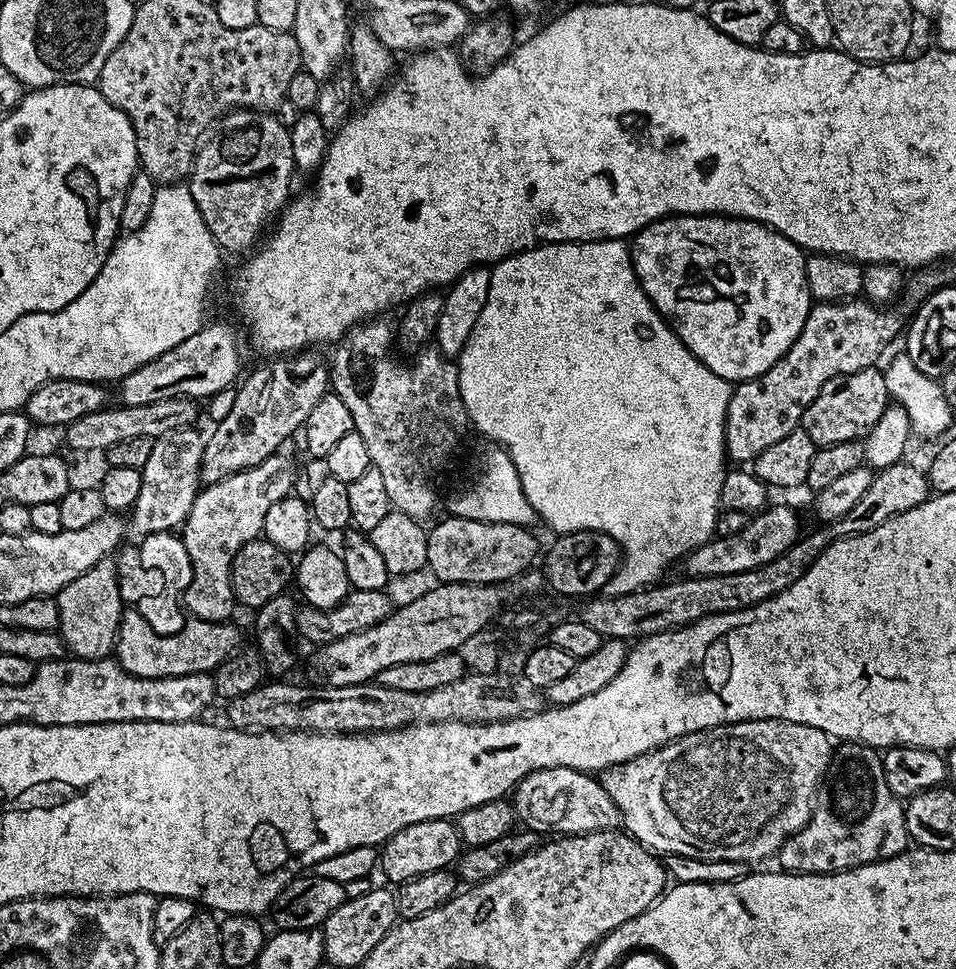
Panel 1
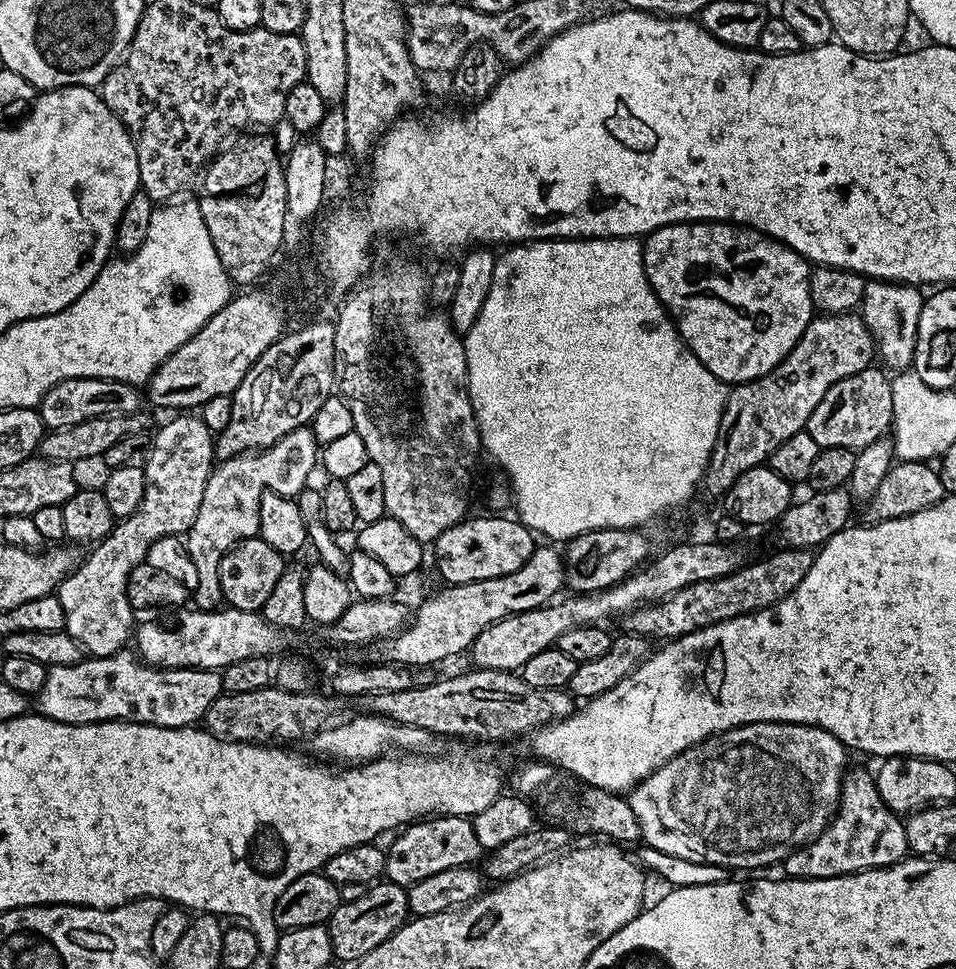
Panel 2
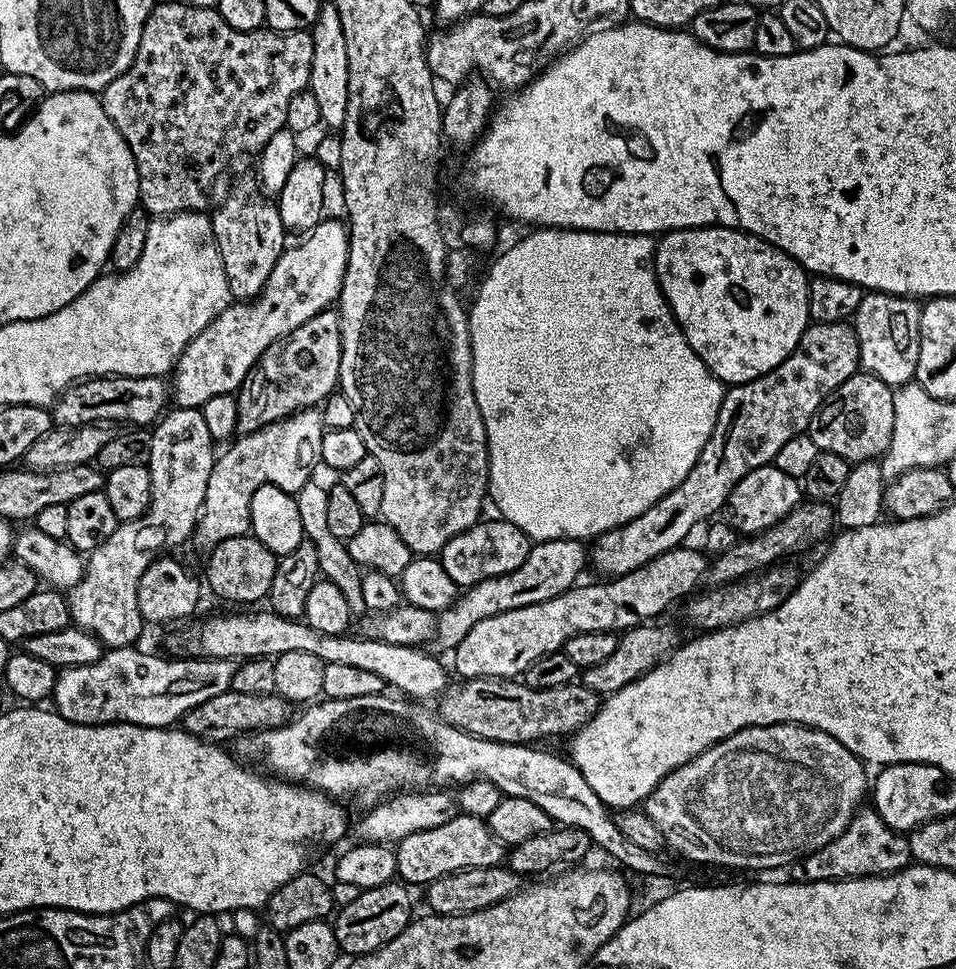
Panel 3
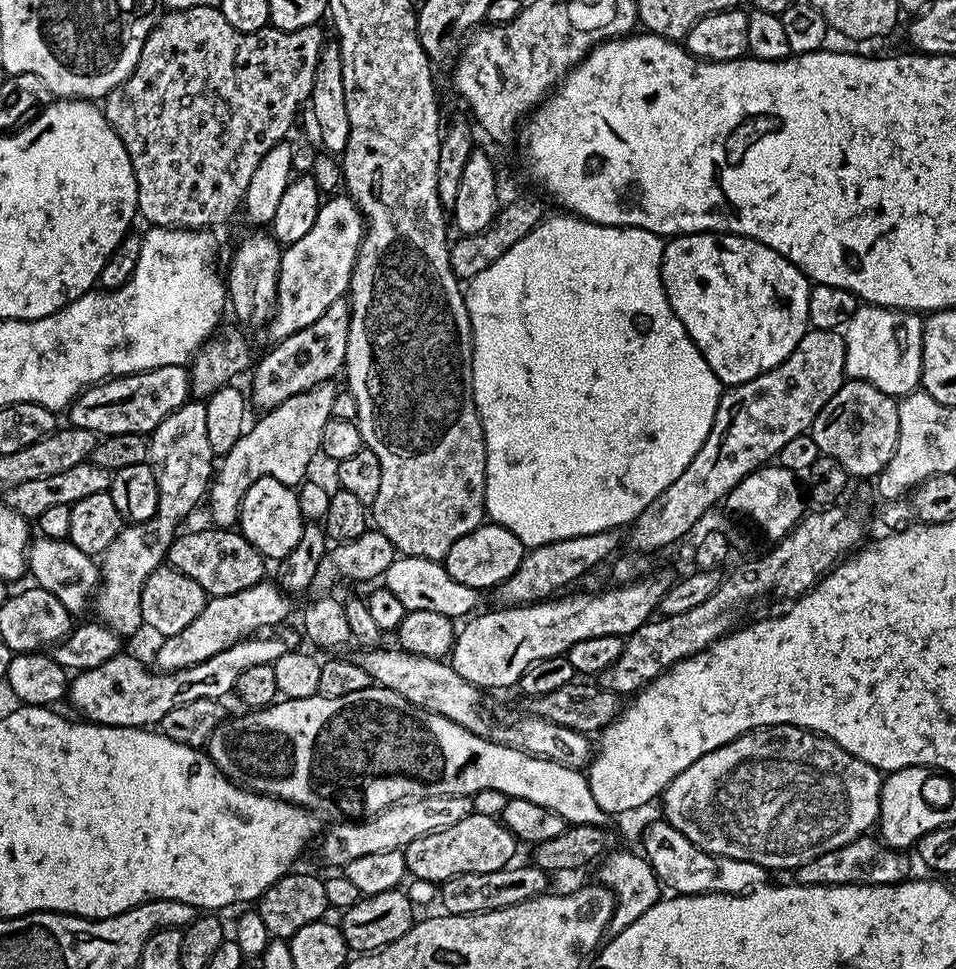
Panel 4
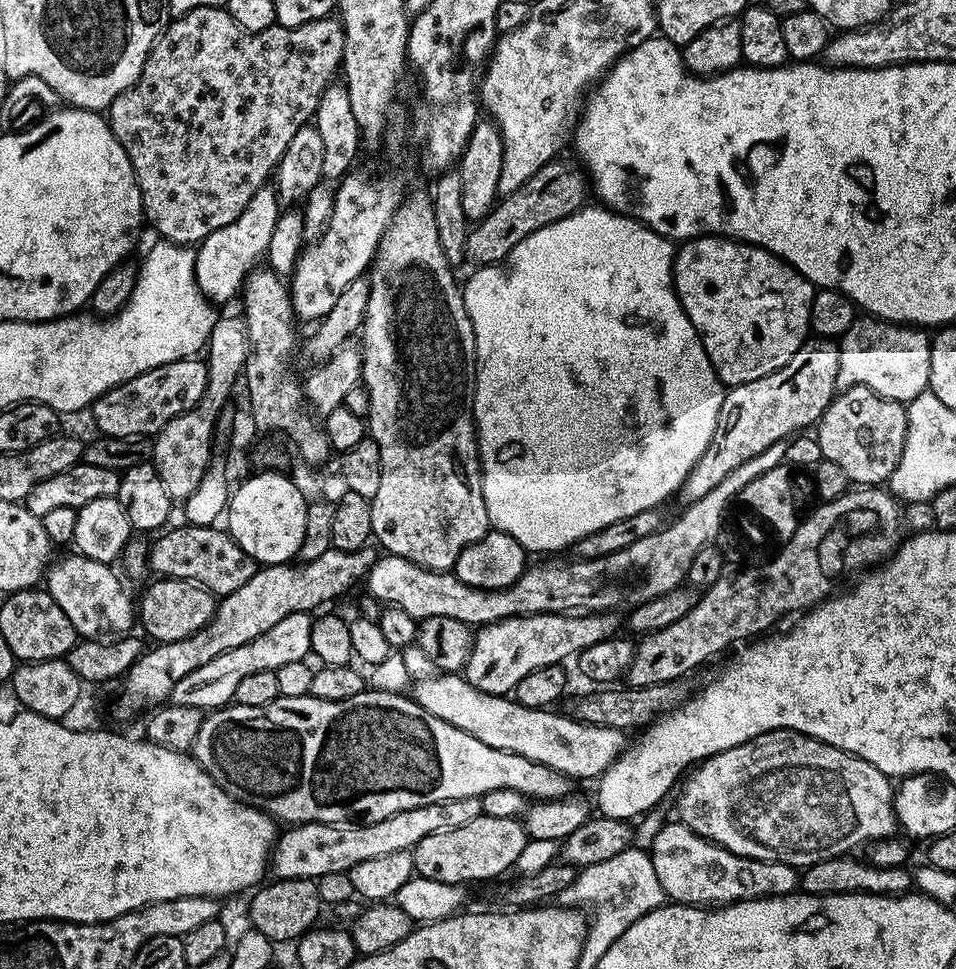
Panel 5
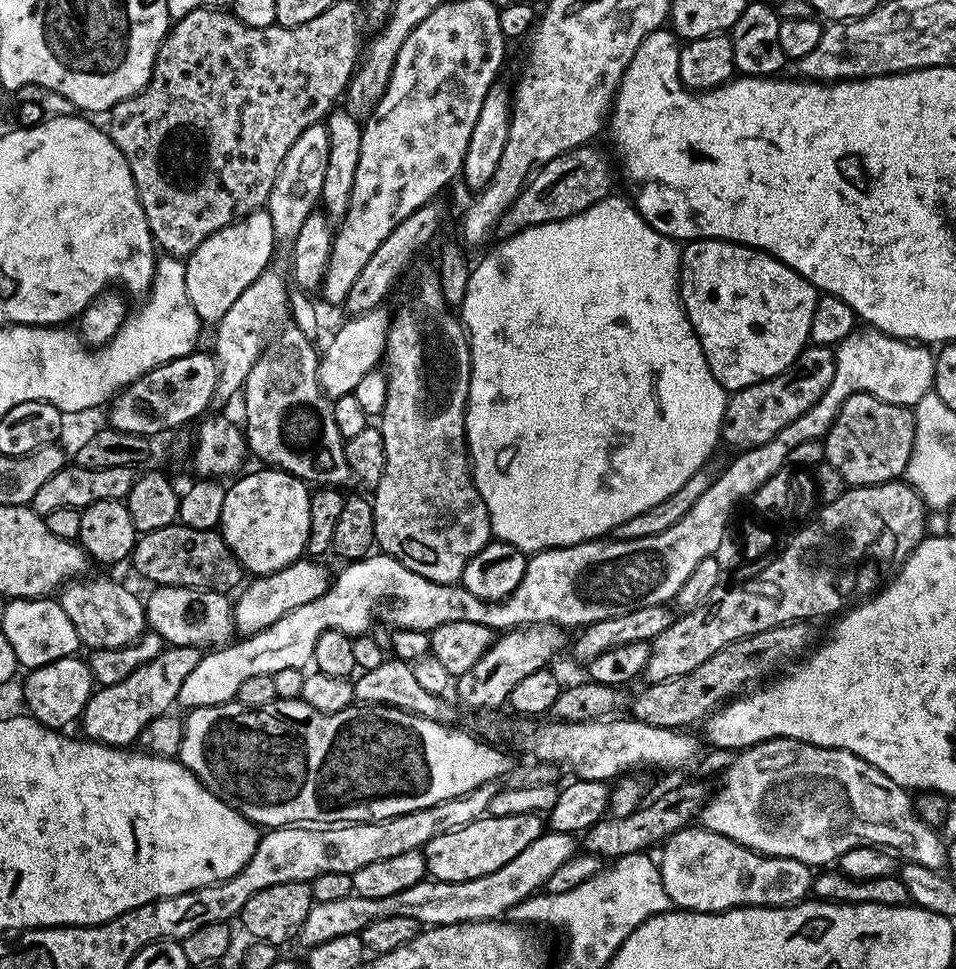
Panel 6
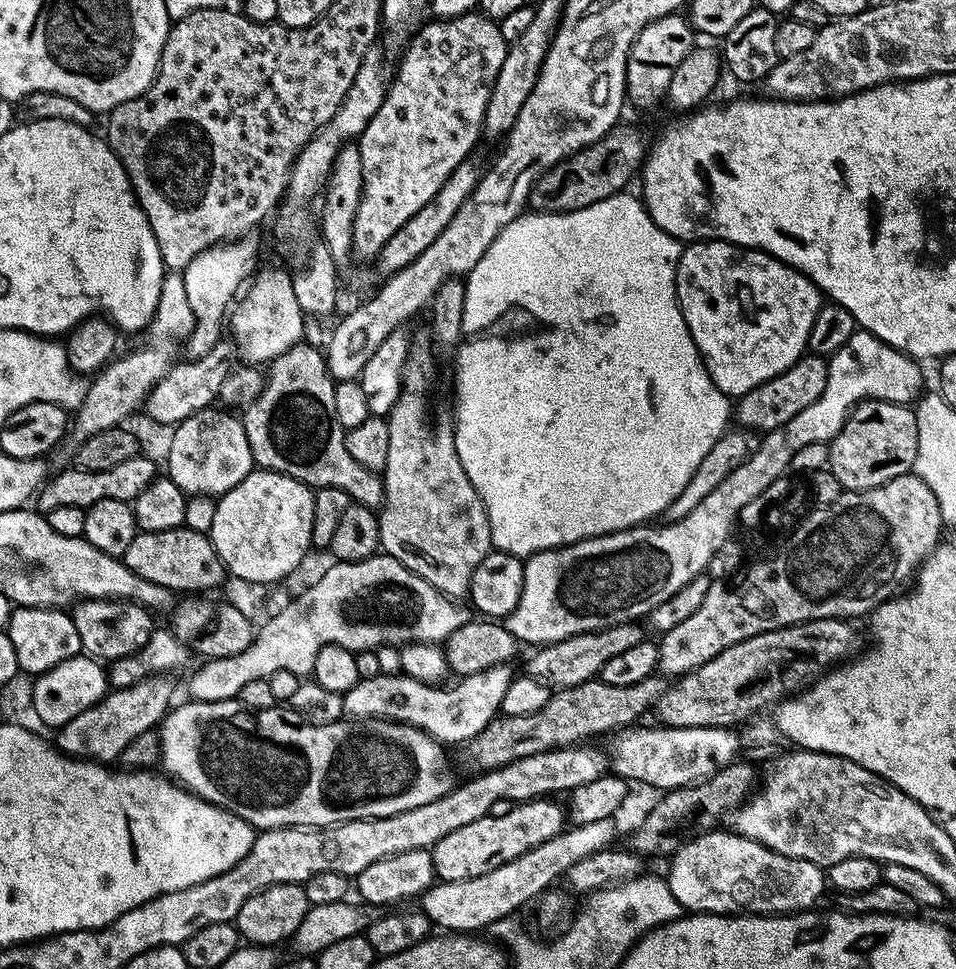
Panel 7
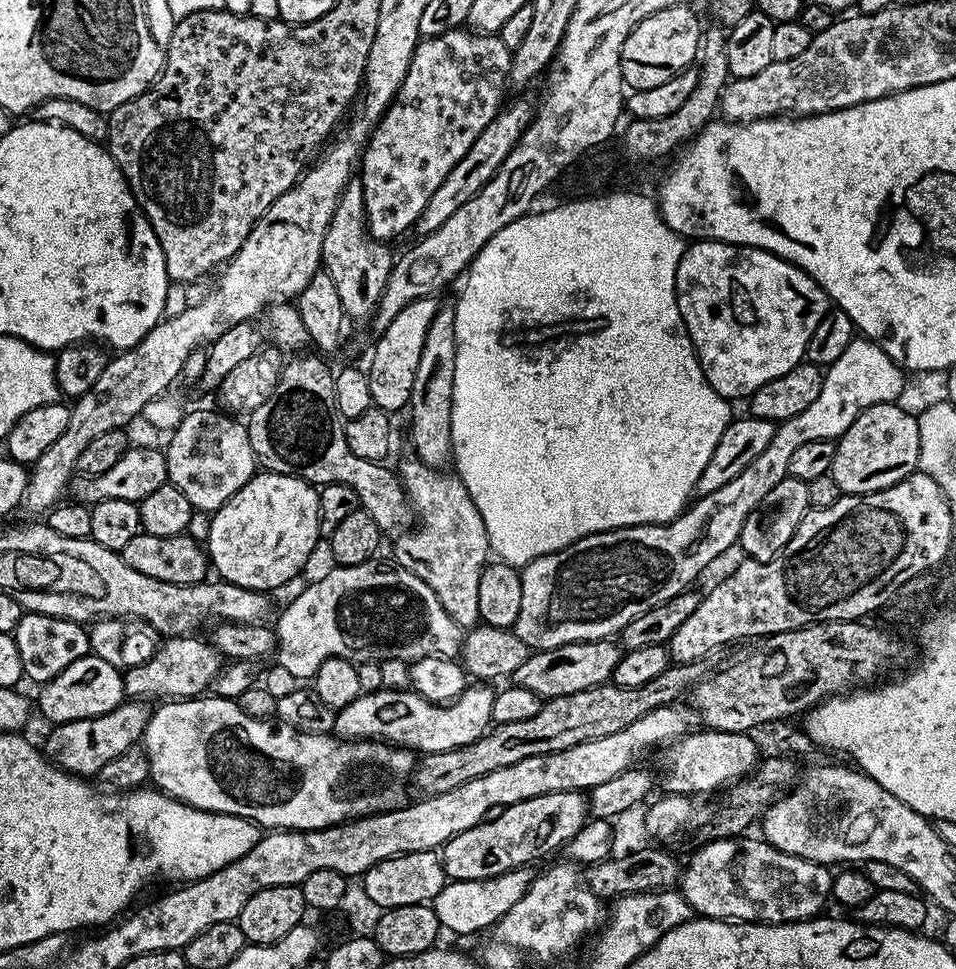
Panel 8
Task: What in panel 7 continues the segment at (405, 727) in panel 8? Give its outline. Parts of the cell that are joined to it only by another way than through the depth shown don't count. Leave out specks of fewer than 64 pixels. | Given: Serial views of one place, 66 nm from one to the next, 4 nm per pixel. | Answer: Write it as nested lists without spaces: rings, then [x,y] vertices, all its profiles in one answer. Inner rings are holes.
[[[496,664],[490,670],[482,670],[478,674],[461,676],[453,688],[444,689],[444,686],[423,684],[414,678],[403,674],[381,674],[374,678],[359,680],[349,692],[343,693],[344,711],[349,717],[358,720],[374,720],[387,718],[397,720],[399,724],[409,724],[421,728],[435,740],[445,746],[457,744],[463,746],[472,740],[491,720],[496,719],[502,706],[502,698],[506,694],[506,686],[510,686],[514,672],[508,664]]]

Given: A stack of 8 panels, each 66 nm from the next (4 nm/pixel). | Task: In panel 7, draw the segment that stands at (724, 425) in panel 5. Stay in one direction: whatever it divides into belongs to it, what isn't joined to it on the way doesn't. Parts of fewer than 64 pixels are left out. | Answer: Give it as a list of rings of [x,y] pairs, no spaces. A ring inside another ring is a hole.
[[[805,354],[793,362],[785,372],[762,382],[754,390],[739,397],[734,404],[734,420],[739,427],[751,428],[757,434],[773,432],[778,426],[790,422],[794,414],[806,410],[826,390],[826,378],[828,377],[828,360],[823,356]]]

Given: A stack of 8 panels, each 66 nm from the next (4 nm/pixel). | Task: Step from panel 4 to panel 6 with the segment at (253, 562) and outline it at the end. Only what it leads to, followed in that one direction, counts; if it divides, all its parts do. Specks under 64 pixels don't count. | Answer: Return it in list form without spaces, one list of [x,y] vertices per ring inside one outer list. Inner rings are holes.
[[[174,523],[162,530],[143,533],[132,547],[130,564],[140,576],[149,580],[149,585],[186,586],[205,588],[211,592],[231,593],[231,588],[241,587],[240,579],[246,576],[244,567],[230,550],[219,531],[191,529],[182,523]]]

